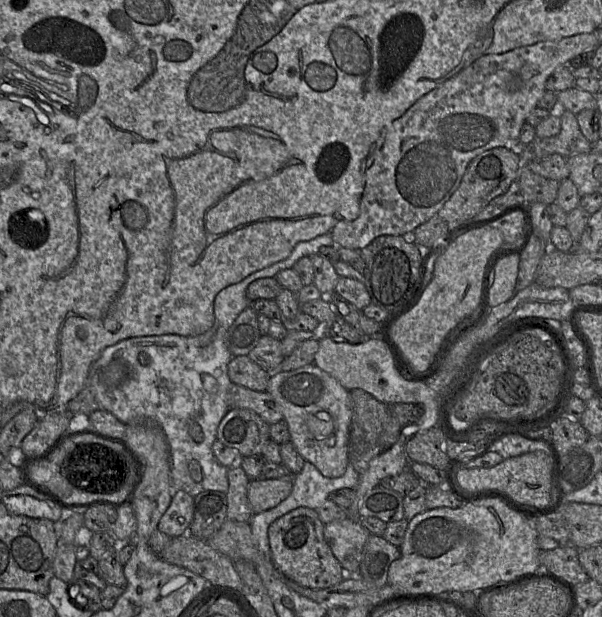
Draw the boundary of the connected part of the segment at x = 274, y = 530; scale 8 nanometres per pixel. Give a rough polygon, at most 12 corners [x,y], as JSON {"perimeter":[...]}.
{"perimeter":[[316,510],[268,528],[278,571],[310,589],[348,577]]}

